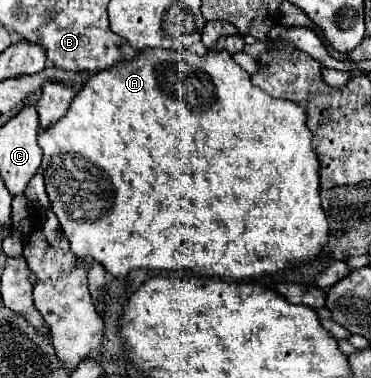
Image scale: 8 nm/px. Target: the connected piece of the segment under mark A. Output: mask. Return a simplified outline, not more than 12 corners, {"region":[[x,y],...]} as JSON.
{"region":[[144,49],[38,133],[70,249],[238,281],[328,241],[304,109]]}

